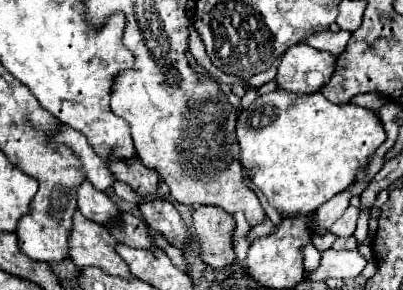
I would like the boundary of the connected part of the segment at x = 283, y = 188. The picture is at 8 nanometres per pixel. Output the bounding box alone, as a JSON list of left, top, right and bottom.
[236,90,386,218]

